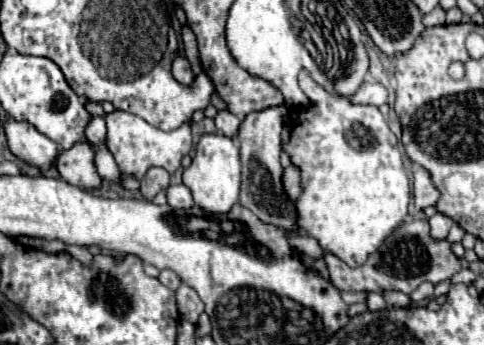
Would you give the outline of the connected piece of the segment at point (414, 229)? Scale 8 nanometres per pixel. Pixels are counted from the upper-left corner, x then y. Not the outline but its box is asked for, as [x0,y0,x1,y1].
[325,219,461,295]

